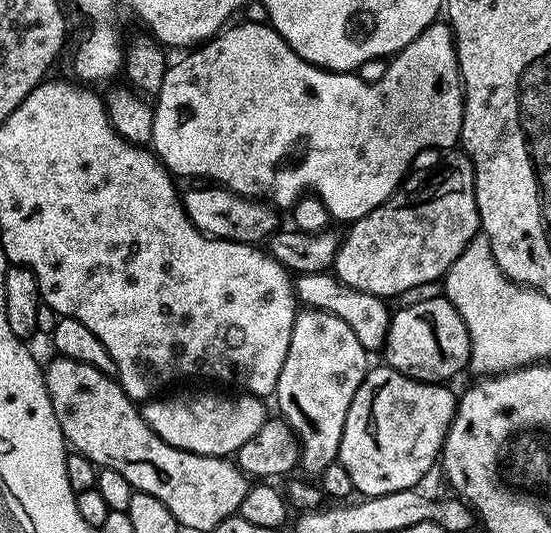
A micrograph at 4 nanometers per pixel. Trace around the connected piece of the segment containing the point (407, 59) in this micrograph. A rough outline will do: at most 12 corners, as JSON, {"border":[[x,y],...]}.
{"border":[[437,20],[385,76],[309,64],[266,21],[165,72],[172,175],[336,223],[459,142]]}

